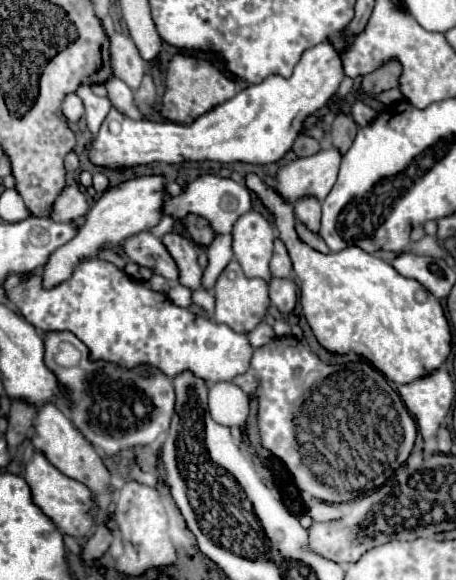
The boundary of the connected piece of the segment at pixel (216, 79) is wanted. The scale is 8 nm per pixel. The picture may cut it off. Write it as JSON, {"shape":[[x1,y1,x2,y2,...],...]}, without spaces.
{"shape":[[176,53,166,71,166,91,162,99,160,117,172,123,194,123,206,111,212,111,218,103,232,99,238,93,238,85,232,77,228,77,214,61,192,57,188,53]]}

